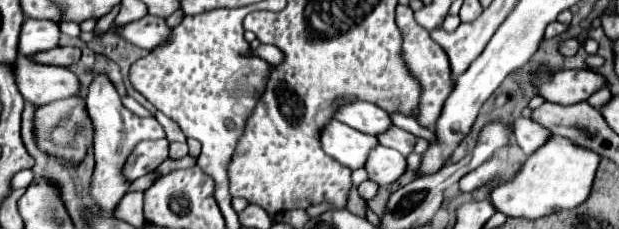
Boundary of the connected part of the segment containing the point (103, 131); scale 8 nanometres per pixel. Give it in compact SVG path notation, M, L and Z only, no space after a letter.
M97 73L93 75L93 81L87 87L87 111L91 113L91 119L95 121L95 167L91 175L91 187L89 195L91 199L105 211L113 213L123 199L123 195L129 191L131 181L123 175L123 165L131 151L135 149L137 143L145 139L163 139L163 127L157 123L155 117L141 119L135 113L131 113L127 107L121 103L121 95L117 93L115 85L111 83L107 73Z

